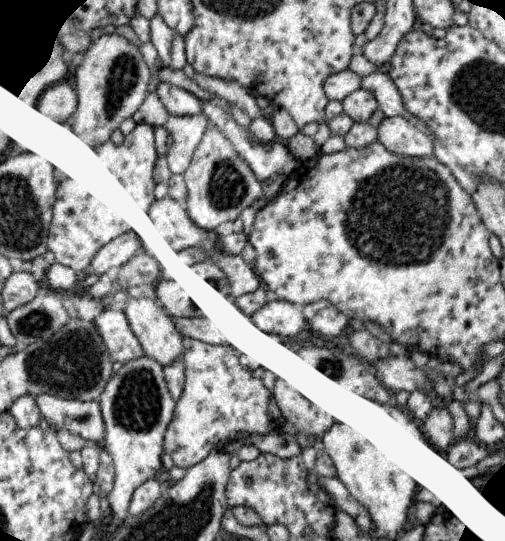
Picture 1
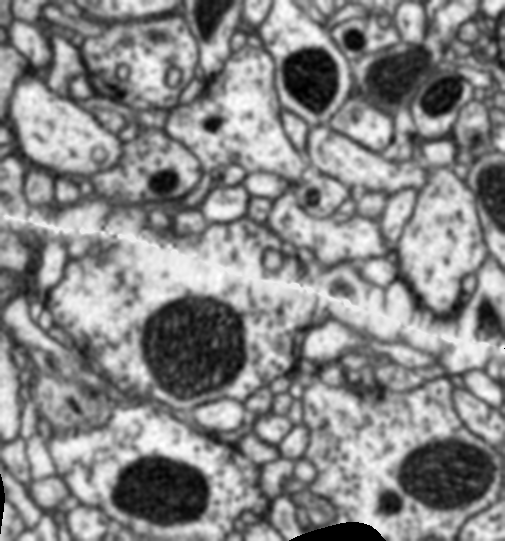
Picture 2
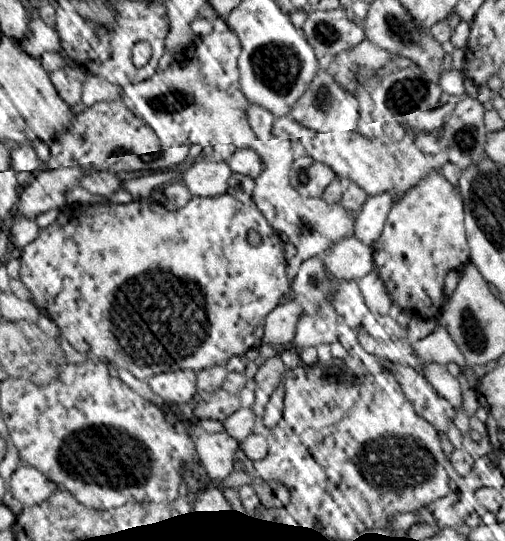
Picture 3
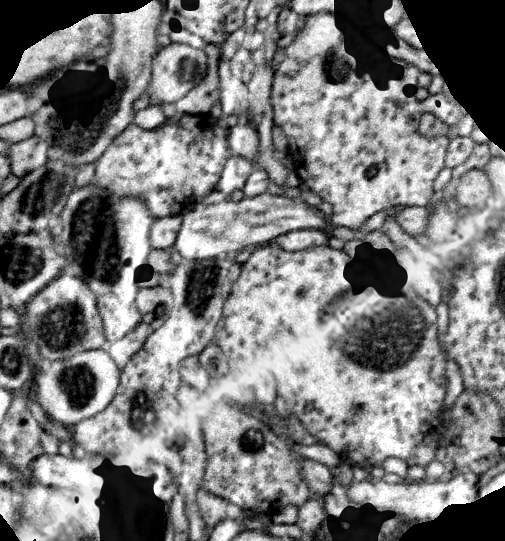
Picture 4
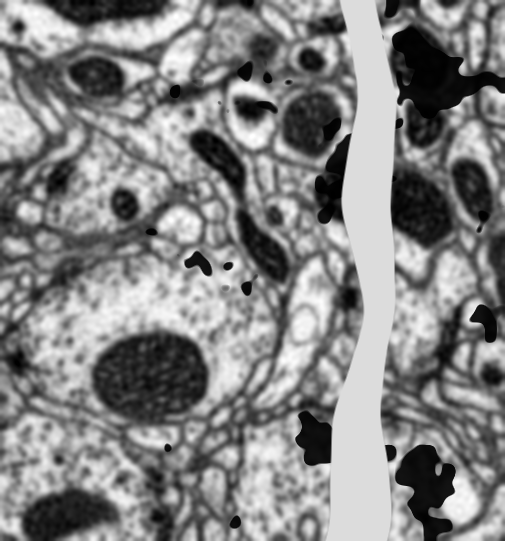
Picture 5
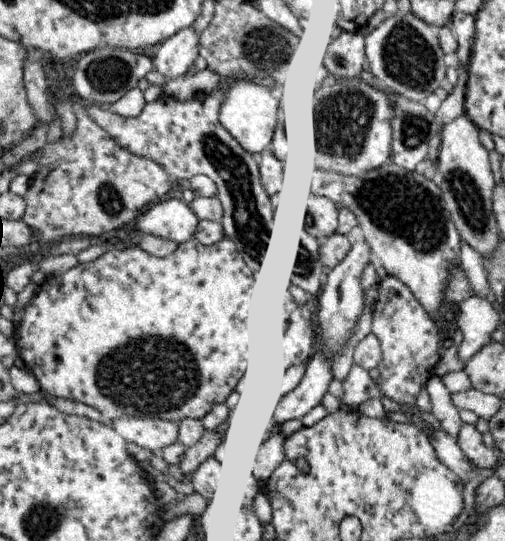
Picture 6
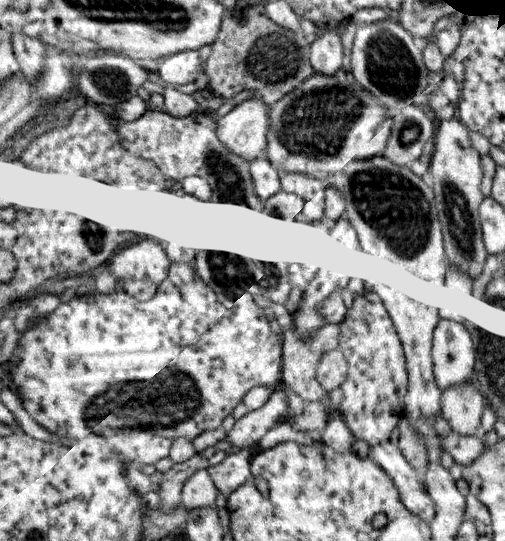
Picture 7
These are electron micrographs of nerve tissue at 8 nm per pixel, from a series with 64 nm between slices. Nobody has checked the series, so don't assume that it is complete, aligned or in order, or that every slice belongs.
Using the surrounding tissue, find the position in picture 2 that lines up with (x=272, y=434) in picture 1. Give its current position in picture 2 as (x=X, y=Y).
(x=179, y=122)

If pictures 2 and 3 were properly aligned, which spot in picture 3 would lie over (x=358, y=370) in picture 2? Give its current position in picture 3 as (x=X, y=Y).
(x=318, y=353)

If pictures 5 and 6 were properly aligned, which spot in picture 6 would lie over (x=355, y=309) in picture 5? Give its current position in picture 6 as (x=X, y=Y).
(x=386, y=312)

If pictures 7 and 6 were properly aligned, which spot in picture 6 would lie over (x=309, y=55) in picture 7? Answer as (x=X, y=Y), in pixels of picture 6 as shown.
(x=329, y=55)

